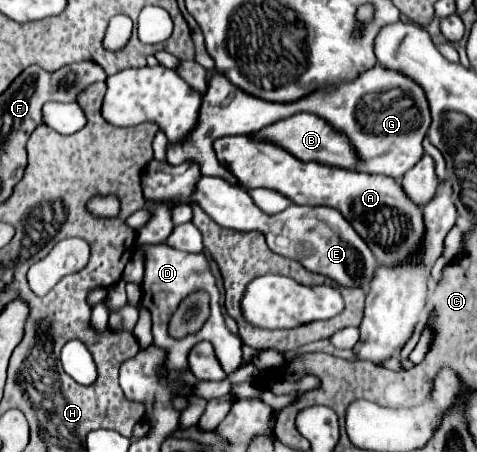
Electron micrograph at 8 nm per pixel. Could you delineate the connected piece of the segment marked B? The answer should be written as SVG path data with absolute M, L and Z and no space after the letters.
M295 113L291 117L279 119L255 133L249 133L249 137L257 139L257 141L273 141L277 147L285 149L287 153L291 153L293 157L297 157L299 161L317 161L323 165L333 165L333 167L345 167L345 169L353 169L357 163L357 155L353 153L353 147L349 143L349 139L345 139L343 133L333 131L333 127L329 123L325 123L325 119L313 115L313 113Z

